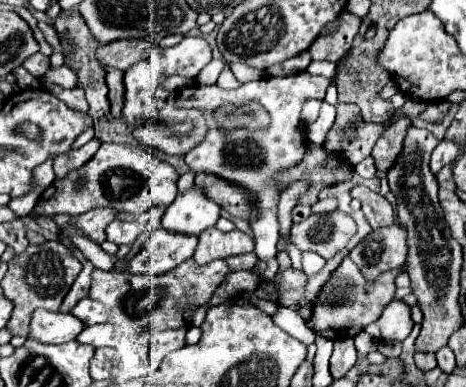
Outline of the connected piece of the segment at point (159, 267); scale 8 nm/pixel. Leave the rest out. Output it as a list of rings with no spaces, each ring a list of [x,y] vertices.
[[[155,229],[131,263],[125,265],[125,271],[149,275],[167,273],[193,255],[197,241],[197,235],[177,235],[167,229]]]

